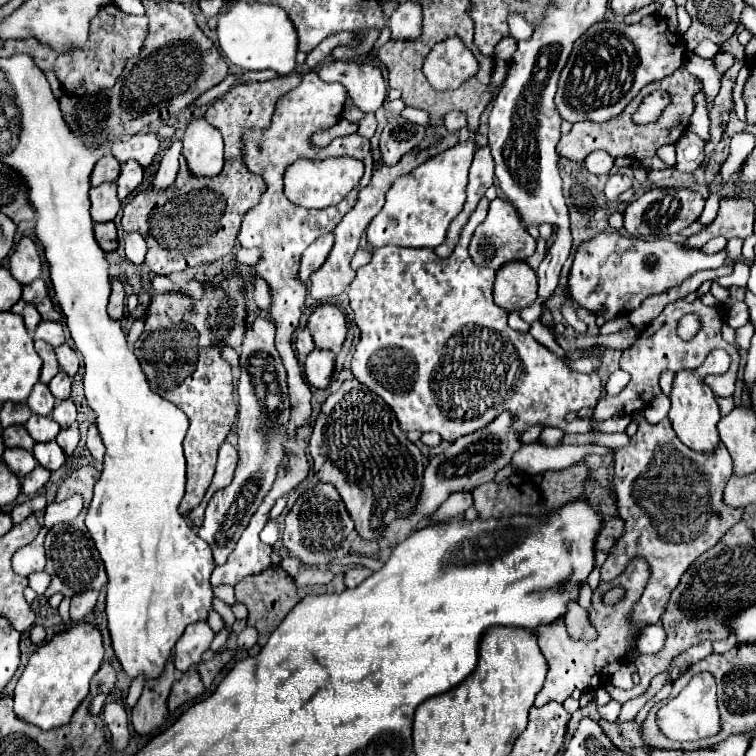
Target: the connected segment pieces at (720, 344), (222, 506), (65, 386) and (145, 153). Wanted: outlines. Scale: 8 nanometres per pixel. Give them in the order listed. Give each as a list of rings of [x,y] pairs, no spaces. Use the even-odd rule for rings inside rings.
[[[682,299],[666,305],[666,309],[658,315],[658,319],[654,319],[646,329],[640,331],[636,343],[626,349],[622,353],[622,359],[620,359],[620,367],[624,371],[628,371],[632,375],[630,383],[622,389],[620,395],[616,397],[608,397],[608,399],[600,399],[598,405],[596,405],[596,411],[594,411],[594,417],[596,421],[606,421],[618,413],[636,413],[636,411],[642,411],[642,405],[650,405],[650,401],[660,393],[660,385],[658,385],[658,379],[660,379],[660,373],[662,371],[672,371],[672,373],[678,373],[682,369],[694,369],[694,367],[700,367],[702,361],[706,359],[706,355],[712,351],[712,349],[724,349],[730,357],[732,357],[732,365],[730,365],[730,371],[720,375],[720,377],[704,377],[704,383],[714,391],[716,397],[732,397],[734,393],[734,383],[736,383],[736,373],[738,373],[738,361],[740,361],[740,355],[738,351],[728,345],[722,335],[720,335],[720,329],[722,329],[722,311],[718,307],[706,307],[700,299],[696,299],[694,303],[686,303]],[[686,313],[696,313],[700,317],[700,323],[702,323],[702,329],[698,331],[698,335],[692,339],[692,341],[682,341],[678,335],[676,335],[676,327],[678,327],[678,321],[680,317],[684,317]]]
[[[258,317],[244,333],[240,347],[240,377],[238,377],[238,453],[240,463],[232,485],[220,489],[206,507],[206,519],[198,535],[210,545],[214,565],[224,565],[234,551],[242,531],[250,517],[258,509],[260,501],[268,495],[276,469],[284,459],[284,431],[288,431],[288,387],[286,369],[274,347],[274,325],[270,319]]]
[[[60,371],[50,383],[48,383],[48,387],[50,387],[50,391],[52,391],[52,395],[58,399],[58,401],[62,401],[62,399],[68,399],[70,397],[70,377],[64,373],[64,371]]]
[[[146,133],[146,135],[126,137],[124,141],[116,141],[110,151],[120,163],[134,159],[142,167],[148,167],[154,161],[154,155],[158,153],[159,148],[160,140],[158,137],[154,133]]]

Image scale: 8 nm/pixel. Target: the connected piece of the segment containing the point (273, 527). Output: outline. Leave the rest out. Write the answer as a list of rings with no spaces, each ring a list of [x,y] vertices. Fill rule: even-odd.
[[[270,519],[270,523],[266,525],[266,529],[260,533],[260,539],[262,539],[264,543],[268,543],[268,545],[274,545],[274,543],[280,539],[280,535],[278,535],[278,523],[276,523],[276,519]]]

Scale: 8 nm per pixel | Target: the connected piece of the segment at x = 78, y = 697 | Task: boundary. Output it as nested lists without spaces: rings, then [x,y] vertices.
[[[80,623],[64,633],[54,635],[52,641],[38,647],[14,689],[14,711],[24,723],[44,731],[68,725],[76,707],[88,695],[88,683],[100,669],[104,659],[102,635],[90,623]]]

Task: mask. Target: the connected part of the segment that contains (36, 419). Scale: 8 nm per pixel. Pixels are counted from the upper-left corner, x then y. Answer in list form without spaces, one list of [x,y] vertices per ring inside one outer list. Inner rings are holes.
[[[32,415],[28,419],[26,429],[28,429],[28,433],[34,441],[52,441],[52,439],[56,439],[56,435],[60,431],[60,425],[50,415],[48,417]]]

